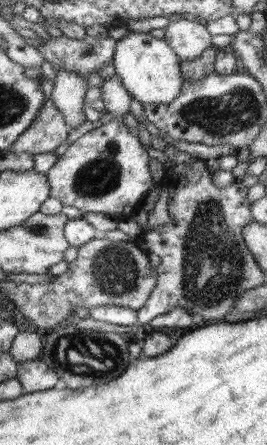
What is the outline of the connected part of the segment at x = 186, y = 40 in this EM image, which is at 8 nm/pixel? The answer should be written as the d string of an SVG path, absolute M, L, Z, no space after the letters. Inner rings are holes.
M175 17L165 27L165 38L175 52L179 53L180 62L192 62L200 58L211 44L211 32L206 24L186 17Z

